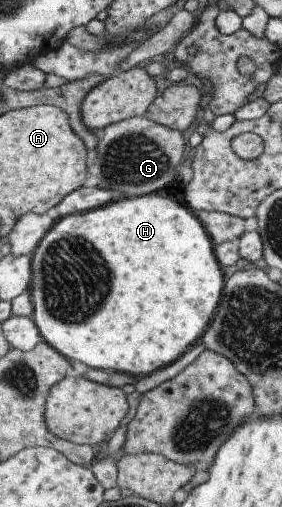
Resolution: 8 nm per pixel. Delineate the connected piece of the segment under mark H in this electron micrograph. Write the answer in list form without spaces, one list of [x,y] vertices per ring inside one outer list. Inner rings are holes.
[[[151,192],[142,196],[127,198],[117,196],[114,201],[101,207],[67,217],[57,218],[51,231],[41,240],[32,255],[33,279],[30,292],[34,301],[34,320],[40,329],[43,339],[55,346],[70,361],[80,361],[91,368],[99,368],[111,372],[123,372],[135,377],[145,377],[172,363],[195,343],[212,318],[224,284],[220,265],[214,256],[214,246],[203,229],[200,221],[173,197],[157,195]]]

